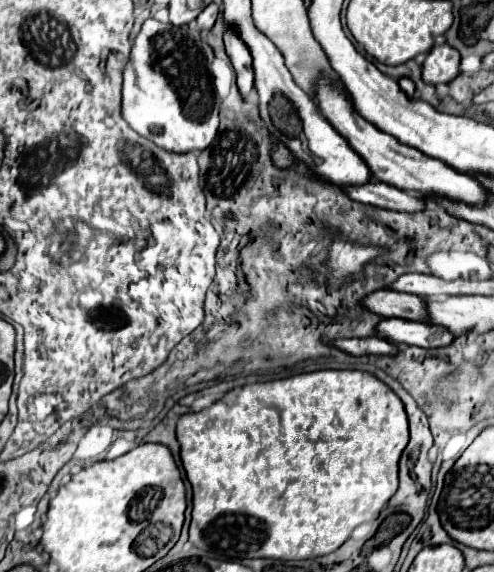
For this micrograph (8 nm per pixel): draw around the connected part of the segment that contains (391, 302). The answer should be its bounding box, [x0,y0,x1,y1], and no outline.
[360,289,426,321]

